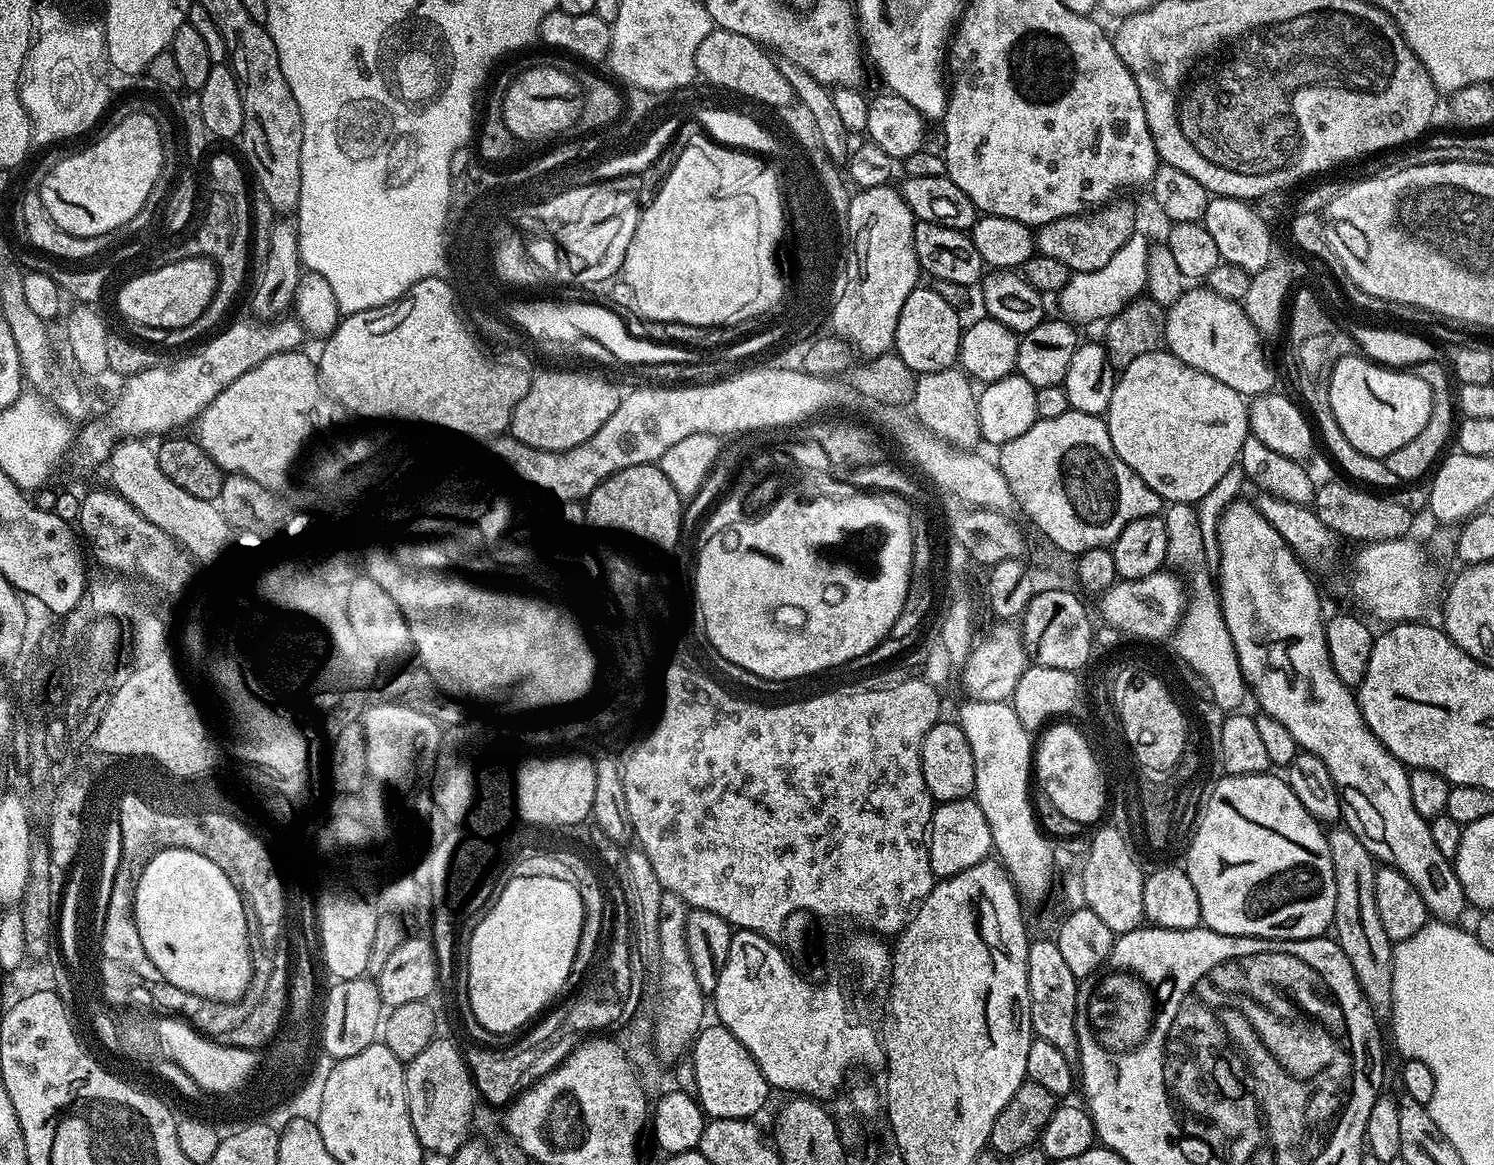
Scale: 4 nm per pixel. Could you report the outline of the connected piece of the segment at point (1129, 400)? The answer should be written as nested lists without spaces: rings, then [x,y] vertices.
[[[1157,350],[1134,358],[1134,362],[1130,362],[1130,366],[1126,366],[1117,375],[1114,394],[1110,394],[1106,423],[1110,430],[1110,442],[1114,442],[1114,450],[1118,454],[1118,458],[1122,458],[1122,462],[1126,462],[1126,466],[1130,466],[1130,470],[1134,470],[1134,474],[1138,474],[1138,478],[1142,478],[1142,482],[1146,482],[1146,486],[1150,486],[1150,490],[1154,490],[1154,494],[1158,494],[1161,501],[1168,504],[1196,506],[1199,505],[1199,500],[1206,499],[1223,482],[1224,475],[1232,467],[1234,469],[1237,467],[1242,442],[1246,442],[1246,438],[1250,434],[1250,404],[1238,390],[1230,390],[1230,386],[1226,386],[1226,382],[1218,382],[1218,378],[1210,378],[1210,374],[1206,374],[1202,370],[1194,370],[1194,366],[1186,366],[1186,362],[1182,362],[1182,358],[1178,358],[1170,351]]]

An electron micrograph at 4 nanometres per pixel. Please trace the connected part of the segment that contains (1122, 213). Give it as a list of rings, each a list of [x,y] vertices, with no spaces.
[[[1120,203],[1093,214],[1067,216],[1039,225],[1034,232],[1035,251],[1041,256],[1054,258],[1065,266],[1070,266],[1073,273],[1102,270],[1102,266],[1106,266],[1106,262],[1110,262],[1110,258],[1114,258],[1114,254],[1118,254],[1118,250],[1122,250],[1128,239],[1138,232],[1135,210]]]

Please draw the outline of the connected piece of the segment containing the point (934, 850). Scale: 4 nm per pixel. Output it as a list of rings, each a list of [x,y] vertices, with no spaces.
[[[972,798],[937,803],[932,809],[932,823],[927,841],[933,873],[940,878],[957,876],[959,872],[970,870],[975,864],[989,859],[993,851],[992,831],[986,814],[982,814],[982,810]]]

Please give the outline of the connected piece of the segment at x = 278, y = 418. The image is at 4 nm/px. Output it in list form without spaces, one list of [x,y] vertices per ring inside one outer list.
[[[297,350],[295,352],[283,352],[282,354],[274,354],[270,358],[266,358],[266,362],[262,362],[256,368],[246,370],[246,374],[242,374],[238,378],[234,378],[232,382],[227,384],[215,398],[210,401],[200,411],[198,419],[195,421],[194,427],[196,426],[196,433],[194,433],[195,439],[202,446],[202,450],[206,450],[206,454],[210,454],[210,458],[214,458],[214,462],[221,468],[225,473],[228,474],[239,474],[250,478],[251,480],[257,480],[262,486],[269,488],[270,486],[278,486],[278,478],[290,478],[289,472],[292,470],[290,467],[290,458],[294,458],[294,448],[298,448],[298,444],[302,443],[302,438],[308,433],[308,414],[298,414],[300,412],[309,412],[315,408],[313,404],[304,404],[304,390],[308,394],[308,390],[312,388],[312,383],[318,379],[318,368],[310,357],[304,353],[304,350]]]

